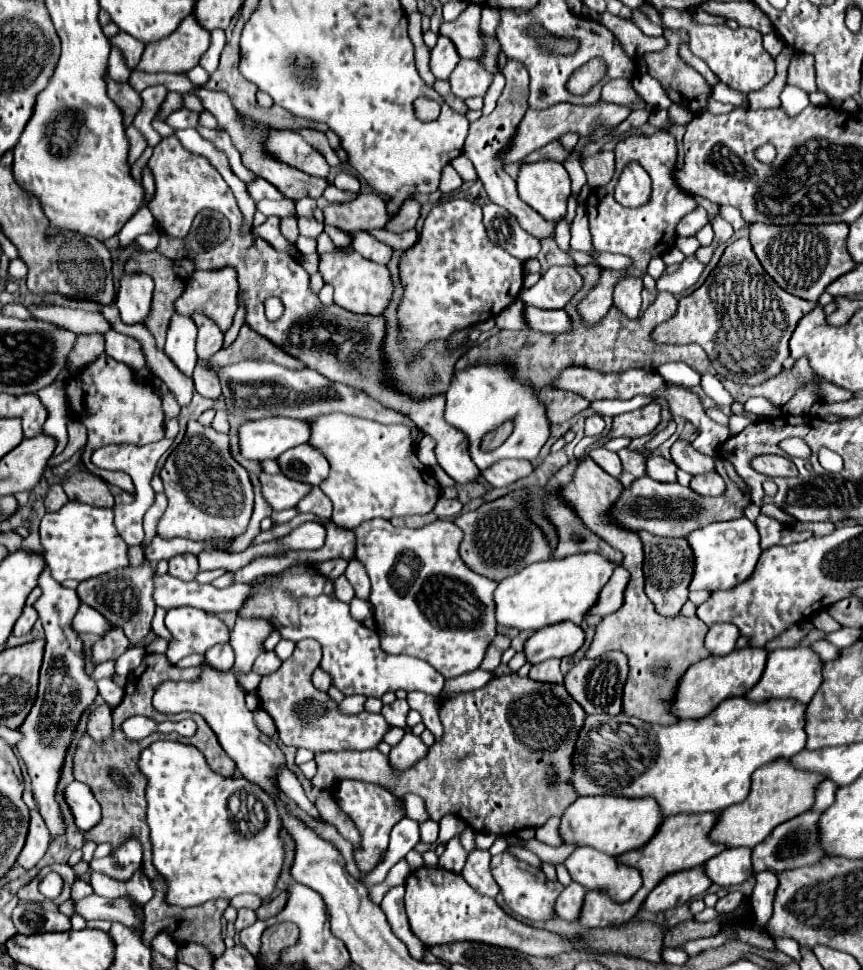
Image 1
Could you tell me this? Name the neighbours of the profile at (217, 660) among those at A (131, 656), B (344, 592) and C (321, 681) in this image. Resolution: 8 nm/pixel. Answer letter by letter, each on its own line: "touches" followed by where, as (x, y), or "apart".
A: apart
B: apart
C: apart

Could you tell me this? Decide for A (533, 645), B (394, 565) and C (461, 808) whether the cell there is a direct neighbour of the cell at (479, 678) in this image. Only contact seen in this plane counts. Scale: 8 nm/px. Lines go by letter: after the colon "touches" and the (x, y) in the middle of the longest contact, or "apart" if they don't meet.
A: apart
B: touches (462, 673)
C: touches (467, 690)

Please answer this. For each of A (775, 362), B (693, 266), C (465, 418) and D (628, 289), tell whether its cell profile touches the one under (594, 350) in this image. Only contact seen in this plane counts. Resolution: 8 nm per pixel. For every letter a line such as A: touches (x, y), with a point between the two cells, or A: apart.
A: touches (681, 344)
B: touches (666, 291)
C: touches (534, 386)
D: touches (624, 312)

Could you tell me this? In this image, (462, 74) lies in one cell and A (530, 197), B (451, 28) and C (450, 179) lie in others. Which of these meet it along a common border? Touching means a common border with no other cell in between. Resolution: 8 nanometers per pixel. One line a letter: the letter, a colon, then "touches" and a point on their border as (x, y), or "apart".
A: apart
B: touches (471, 59)
C: apart

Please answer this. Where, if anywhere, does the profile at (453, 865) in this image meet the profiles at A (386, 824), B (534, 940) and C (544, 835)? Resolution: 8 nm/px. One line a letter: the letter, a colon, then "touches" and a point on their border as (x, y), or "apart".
A: apart
B: touches (448, 869)
C: apart

